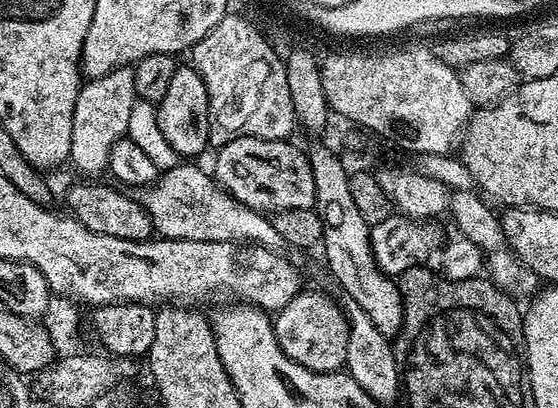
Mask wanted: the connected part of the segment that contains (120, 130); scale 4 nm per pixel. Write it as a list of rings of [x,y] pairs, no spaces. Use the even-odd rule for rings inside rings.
[[[120,68],[100,78],[84,81],[79,87],[77,104],[73,108],[73,136],[71,137],[70,165],[84,170],[84,175],[95,176],[98,170],[108,169],[107,157],[118,138],[124,137],[129,114],[136,101],[135,71]]]

